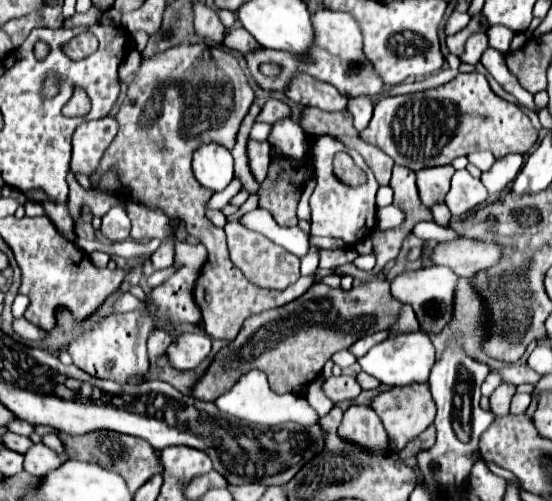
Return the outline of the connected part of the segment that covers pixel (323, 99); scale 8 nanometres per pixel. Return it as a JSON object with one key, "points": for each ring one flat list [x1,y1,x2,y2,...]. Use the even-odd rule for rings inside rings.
{"points":[[295,72,291,84,285,88,285,96,303,106,315,106,327,112,343,110,347,106,347,98,335,86,317,82,317,78,305,72]]}

